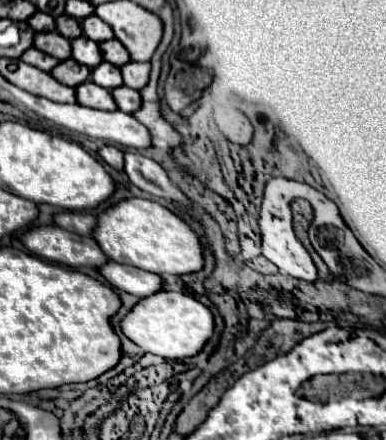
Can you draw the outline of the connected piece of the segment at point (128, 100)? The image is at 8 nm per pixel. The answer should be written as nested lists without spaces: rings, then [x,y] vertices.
[[[126,85],[116,87],[110,93],[112,93],[112,97],[114,97],[114,101],[116,101],[116,105],[118,105],[120,111],[134,113],[140,107],[140,95],[138,95],[138,91],[134,91],[134,89],[126,87]]]

